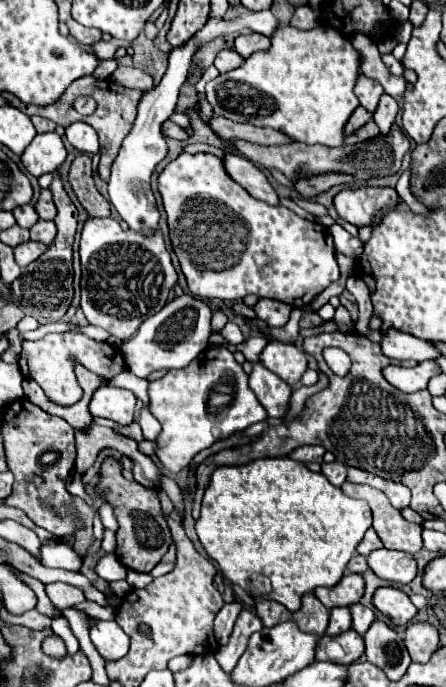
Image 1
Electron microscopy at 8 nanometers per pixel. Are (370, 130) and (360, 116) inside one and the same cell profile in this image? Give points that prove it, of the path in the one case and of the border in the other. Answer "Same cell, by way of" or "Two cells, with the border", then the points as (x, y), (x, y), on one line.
Two cells, with the border (345, 136), (352, 135), (352, 133), (355, 133), (357, 130), (360, 130), (366, 123), (368, 123), (368, 121), (373, 120)

